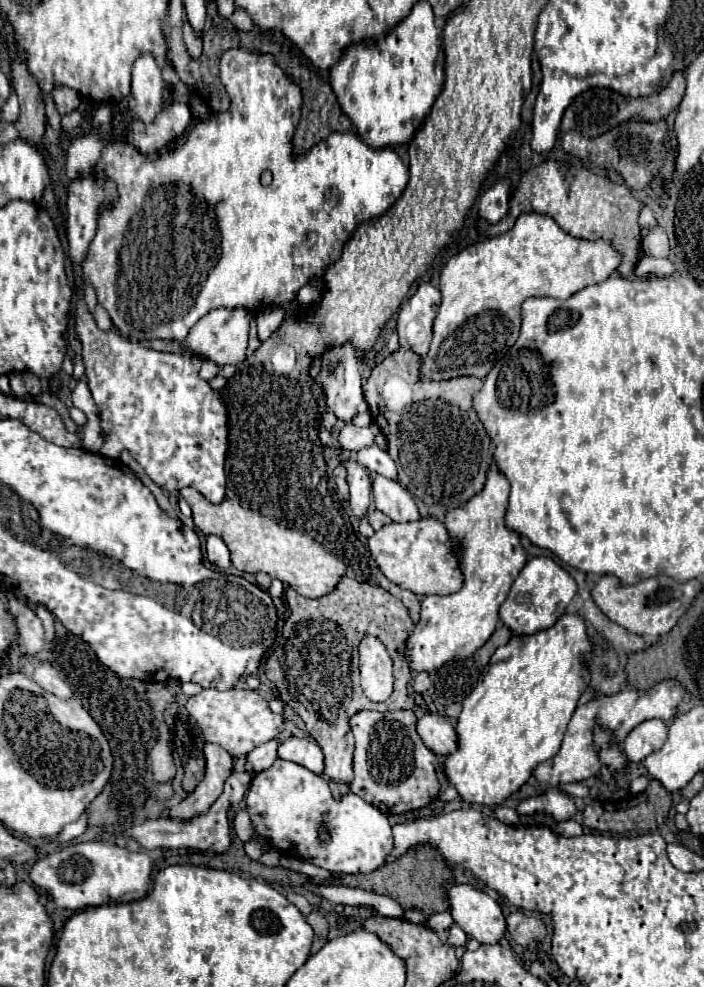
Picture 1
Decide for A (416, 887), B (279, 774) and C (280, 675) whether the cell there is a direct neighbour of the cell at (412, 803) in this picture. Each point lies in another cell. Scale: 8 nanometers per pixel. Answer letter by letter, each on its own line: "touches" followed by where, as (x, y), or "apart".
A: apart
B: touches (370, 803)
C: touches (353, 735)

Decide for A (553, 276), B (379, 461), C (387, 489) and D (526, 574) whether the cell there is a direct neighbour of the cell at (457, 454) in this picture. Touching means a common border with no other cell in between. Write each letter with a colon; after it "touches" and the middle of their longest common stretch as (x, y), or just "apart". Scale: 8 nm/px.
A: touches (445, 379)
B: touches (394, 463)
C: touches (404, 486)
D: apart

